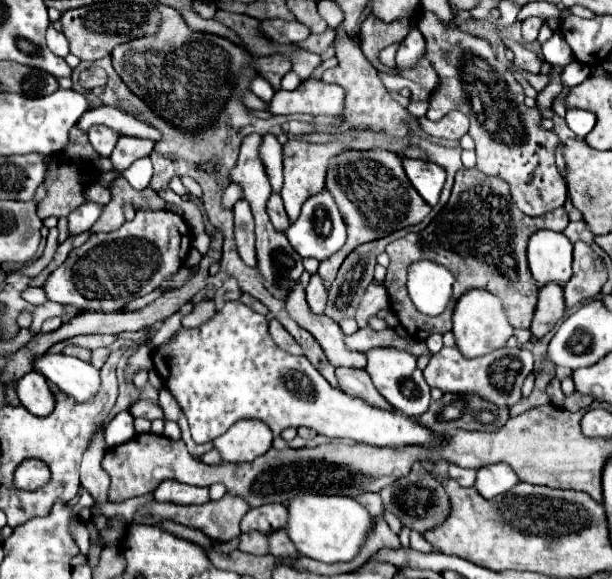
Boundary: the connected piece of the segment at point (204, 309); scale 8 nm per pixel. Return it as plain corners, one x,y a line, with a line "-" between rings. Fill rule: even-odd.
201,300
199,304
195,304
193,312
183,318
183,328
197,328
205,324
213,314
215,314
215,304
211,300

